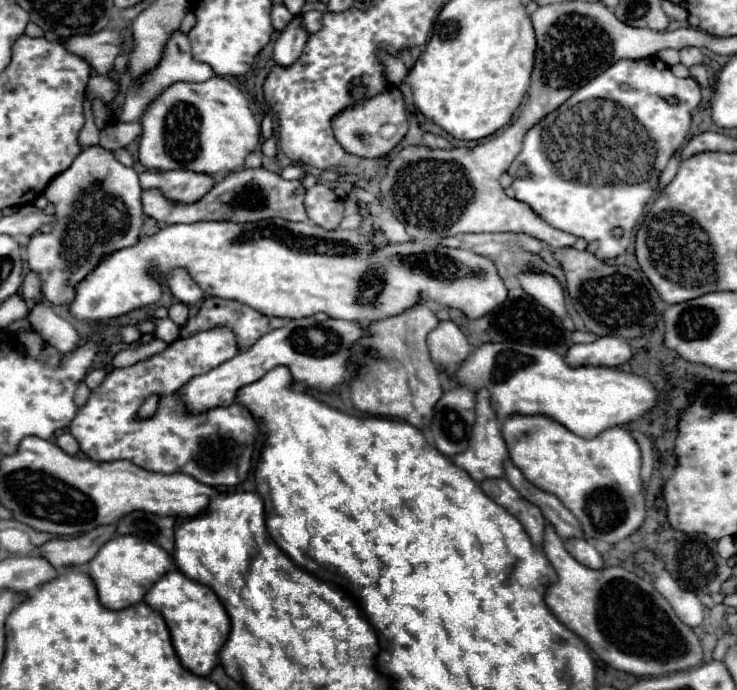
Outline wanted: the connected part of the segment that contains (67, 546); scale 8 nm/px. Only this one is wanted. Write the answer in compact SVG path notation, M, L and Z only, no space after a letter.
M115 524L97 526L95 530L69 540L53 538L41 546L39 554L45 556L57 570L63 570L67 566L81 566L87 564L99 552L99 548L113 536L117 536Z

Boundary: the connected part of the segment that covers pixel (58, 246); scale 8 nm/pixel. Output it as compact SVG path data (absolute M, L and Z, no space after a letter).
M89 146L85 148L77 160L59 176L51 180L43 196L55 206L53 222L51 222L51 232L47 234L33 234L27 246L27 264L29 270L37 272L41 278L41 292L45 300L53 306L63 306L71 304L77 294L77 284L89 276L103 256L113 254L117 250L133 246L139 236L141 236L141 226L143 226L143 202L141 202L141 186L139 186L139 176L133 168L123 166L115 156L101 148L101 146Z

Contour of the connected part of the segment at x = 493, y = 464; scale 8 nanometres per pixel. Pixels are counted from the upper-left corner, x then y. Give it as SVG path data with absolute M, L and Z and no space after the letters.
M487 390L477 392L477 422L475 434L471 436L471 446L453 458L453 462L463 468L475 482L489 478L503 478L503 460L507 458L507 446L501 436L499 420L489 404Z

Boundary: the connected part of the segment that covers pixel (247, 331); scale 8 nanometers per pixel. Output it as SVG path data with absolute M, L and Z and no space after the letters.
M205 298L199 314L189 318L187 326L181 328L181 336L187 338L199 330L209 330L223 324L235 330L241 350L251 348L269 330L269 318L245 304L223 298Z

